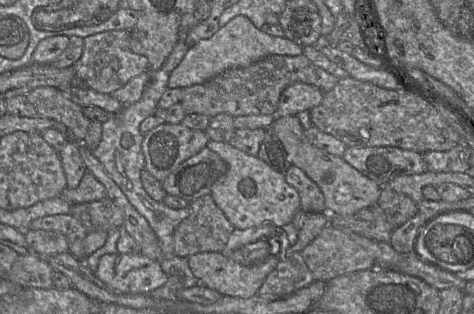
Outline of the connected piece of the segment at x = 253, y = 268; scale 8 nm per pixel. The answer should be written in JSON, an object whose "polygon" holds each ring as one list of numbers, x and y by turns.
{"polygon":[[202,252,187,257,188,265,193,275,202,284,219,292,222,296,250,298,257,295,268,274,277,266,279,260,268,256,262,262,254,265,243,265,227,258,221,252]]}

